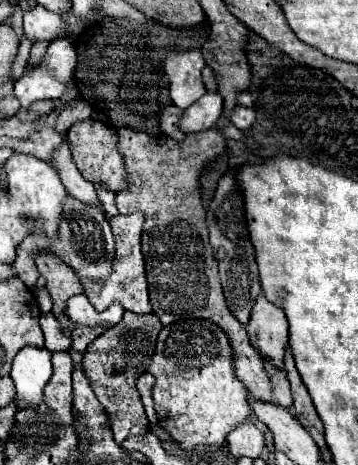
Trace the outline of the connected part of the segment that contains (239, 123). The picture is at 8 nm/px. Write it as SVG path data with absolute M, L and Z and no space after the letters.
M238 105L238 109L232 111L230 121L232 121L240 131L250 129L252 123L254 123L254 111L252 111L252 109L246 109L246 107L242 107L242 105Z

